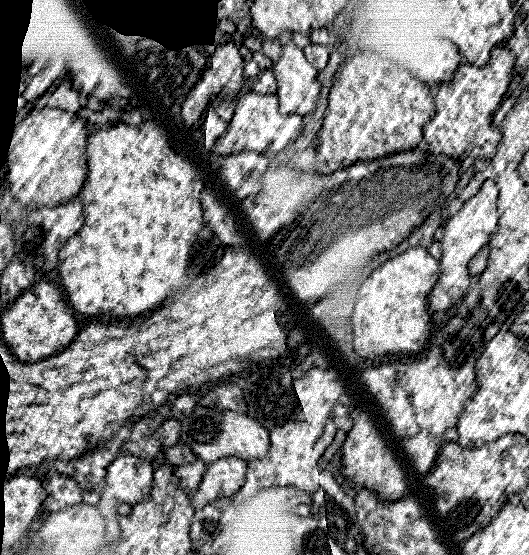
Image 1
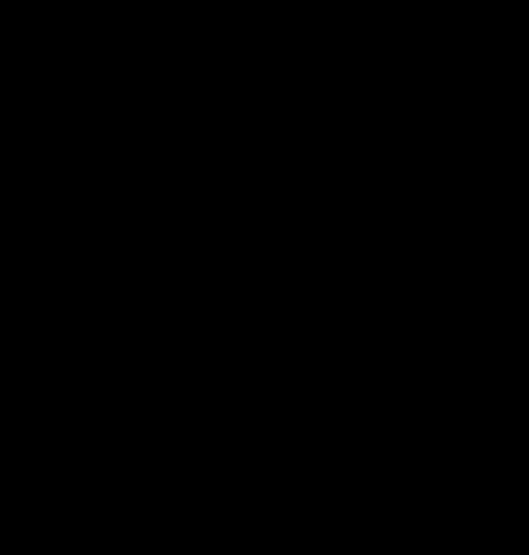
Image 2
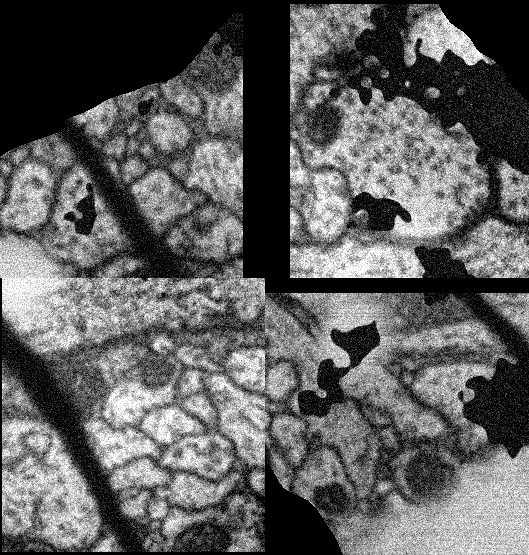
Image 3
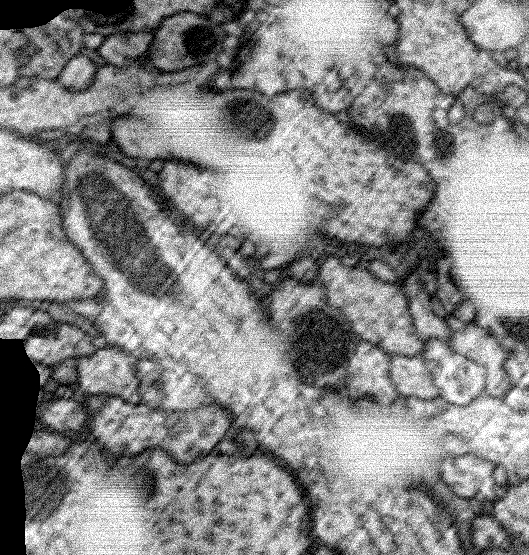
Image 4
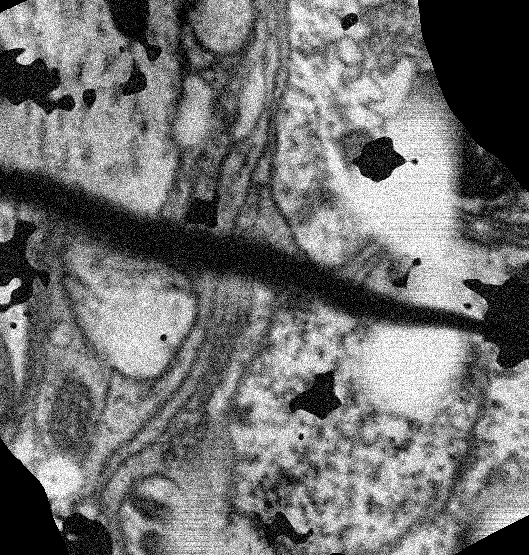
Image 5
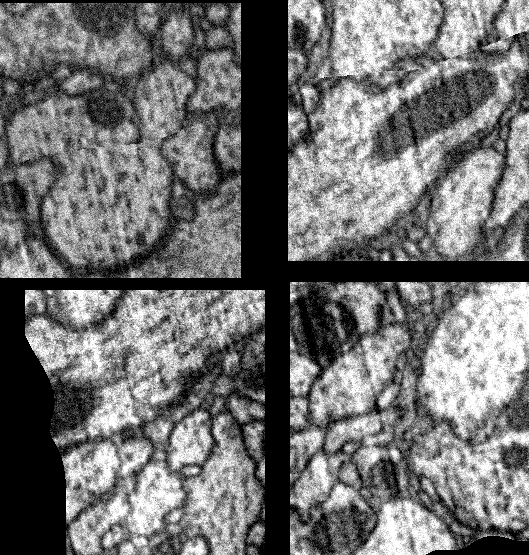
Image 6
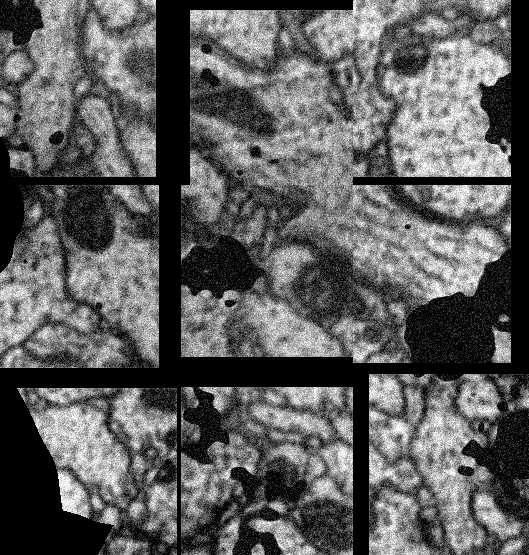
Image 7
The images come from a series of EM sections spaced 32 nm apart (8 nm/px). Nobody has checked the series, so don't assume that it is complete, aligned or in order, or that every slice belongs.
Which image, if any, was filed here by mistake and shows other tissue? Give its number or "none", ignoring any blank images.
5

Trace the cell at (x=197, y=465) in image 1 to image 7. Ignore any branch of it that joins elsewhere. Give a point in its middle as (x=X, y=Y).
(x=414, y=409)

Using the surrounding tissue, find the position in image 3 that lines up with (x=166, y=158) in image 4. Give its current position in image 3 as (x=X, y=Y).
(x=406, y=389)

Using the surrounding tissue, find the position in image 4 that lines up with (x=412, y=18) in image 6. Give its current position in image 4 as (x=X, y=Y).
(x=20, y=221)

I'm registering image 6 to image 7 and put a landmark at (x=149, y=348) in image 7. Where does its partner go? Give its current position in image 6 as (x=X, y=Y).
(x=501, y=388)

